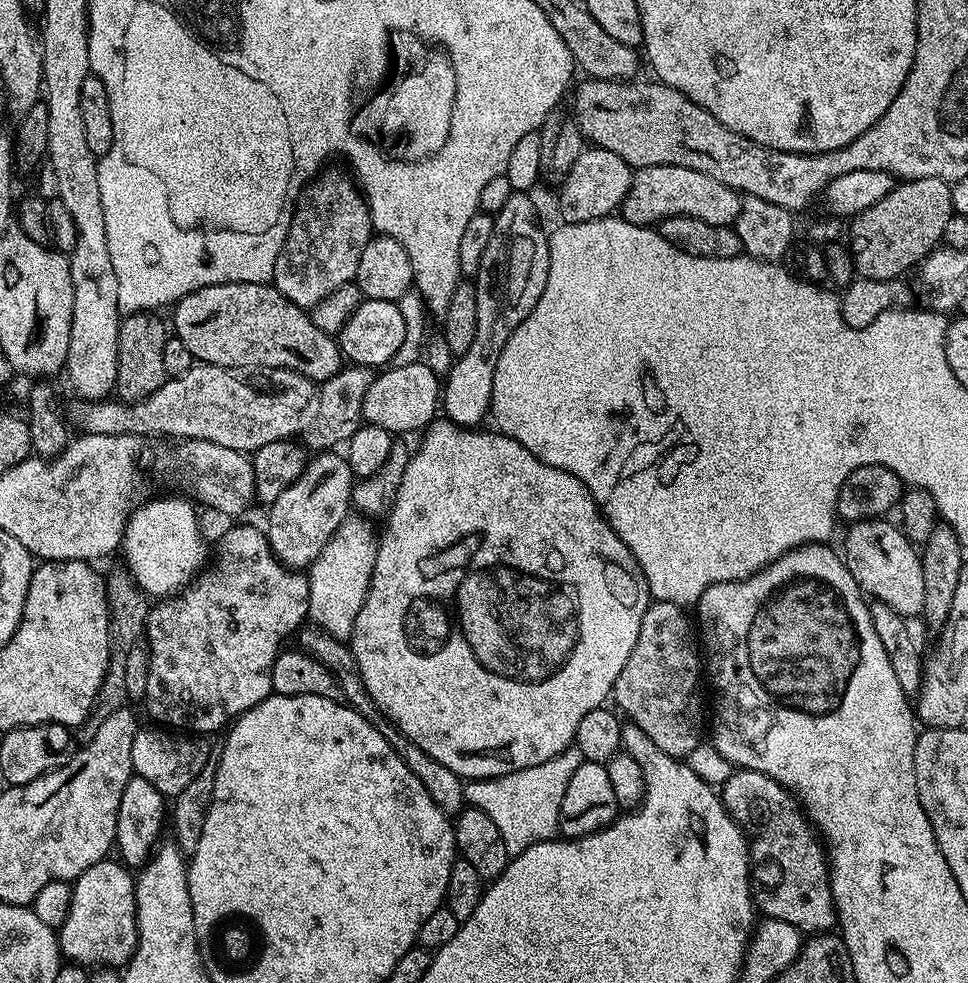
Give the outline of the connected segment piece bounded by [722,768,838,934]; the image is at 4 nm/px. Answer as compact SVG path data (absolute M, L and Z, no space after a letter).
M742 768L733 771L731 778L722 785L722 799L728 815L743 828L744 835L750 841L752 894L757 909L767 919L790 922L790 926L800 929L804 934L824 934L835 929L838 924L836 899L832 896L832 877L826 848L818 839L807 815L798 807L795 795L774 778Z

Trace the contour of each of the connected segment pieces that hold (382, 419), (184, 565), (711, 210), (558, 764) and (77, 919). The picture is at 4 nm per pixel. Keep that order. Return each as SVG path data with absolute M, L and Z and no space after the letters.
M424 363L388 366L372 379L370 390L366 390L366 398L362 402L364 420L390 433L399 434L419 433L437 419L442 404L442 380L436 377L430 365Z
M164 496L149 504L141 503L128 517L128 524L124 527L124 564L131 579L148 598L177 595L196 579L205 567L204 559L210 556L210 548L204 545L204 536L200 533L197 505L191 499L180 496Z
M650 166L633 175L632 189L624 199L622 215L631 224L645 226L659 225L661 220L671 216L702 218L702 222L710 222L714 226L732 226L740 213L741 199L741 193L718 182L718 178L710 178L710 174L702 174L686 166Z
M573 746L550 758L550 761L527 767L526 770L495 776L490 780L467 781L464 798L471 807L482 810L482 814L486 814L494 826L498 826L498 834L502 834L502 842L508 848L509 857L517 856L523 848L553 839L559 833L566 786L584 761L582 750Z
M105 858L72 884L70 910L58 929L61 953L81 966L124 966L136 949L136 882L119 859Z

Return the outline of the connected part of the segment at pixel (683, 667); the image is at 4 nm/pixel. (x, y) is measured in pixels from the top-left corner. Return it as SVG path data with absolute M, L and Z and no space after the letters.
M674 602L649 603L638 630L638 642L634 642L634 650L630 650L611 694L615 707L625 717L628 715L631 724L638 726L660 752L677 758L687 758L702 743L700 731L706 728L704 700L700 697L702 652L693 621L690 616L688 621L684 612Z

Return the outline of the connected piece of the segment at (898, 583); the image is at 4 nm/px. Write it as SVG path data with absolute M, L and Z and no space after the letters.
M877 518L875 520L857 520L848 532L848 556L846 563L854 582L860 584L860 591L872 600L881 600L900 616L919 617L924 611L924 583L922 582L922 566L920 552L903 531L891 519Z

